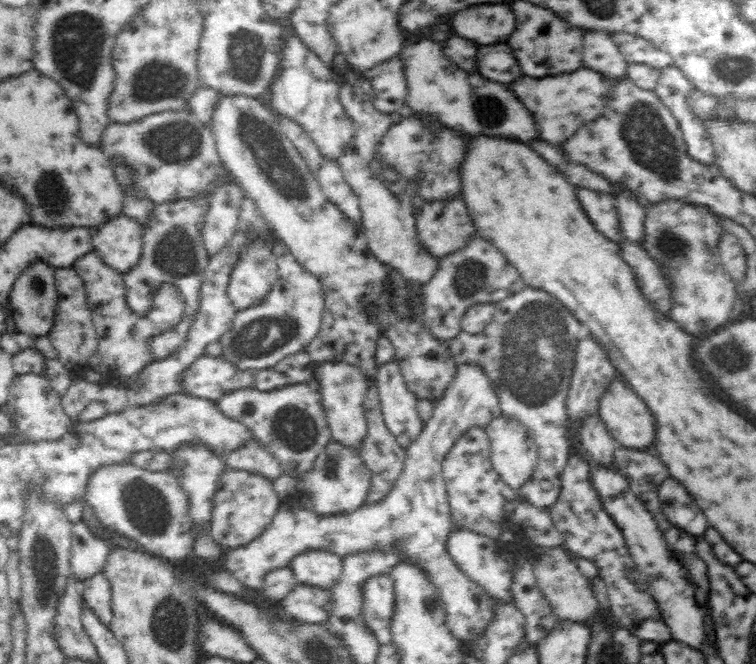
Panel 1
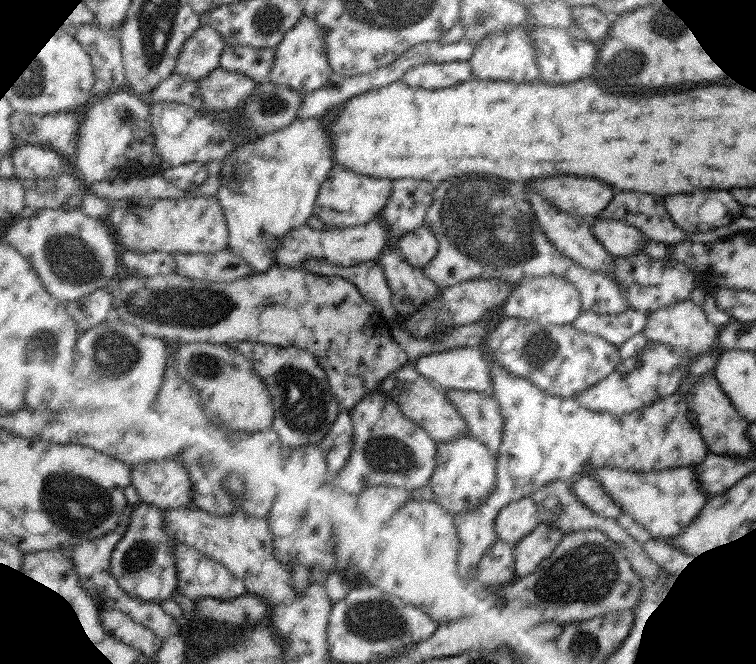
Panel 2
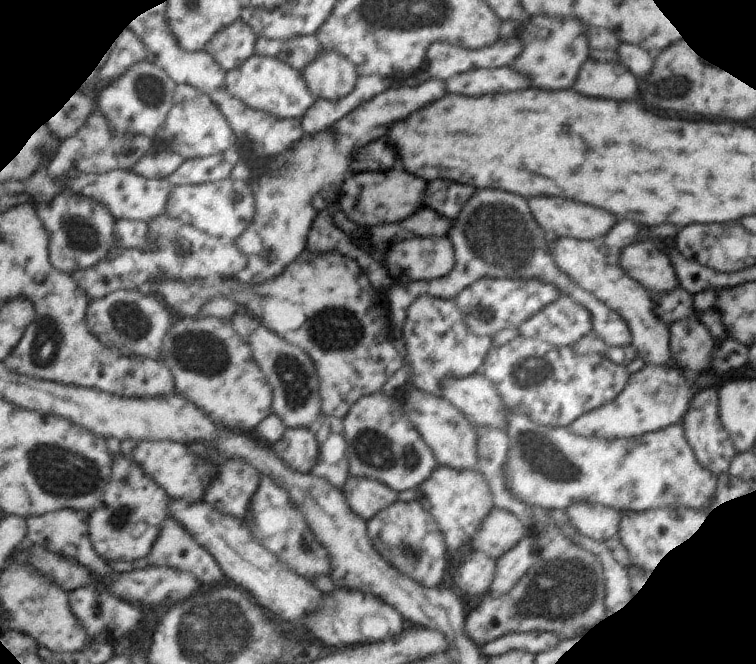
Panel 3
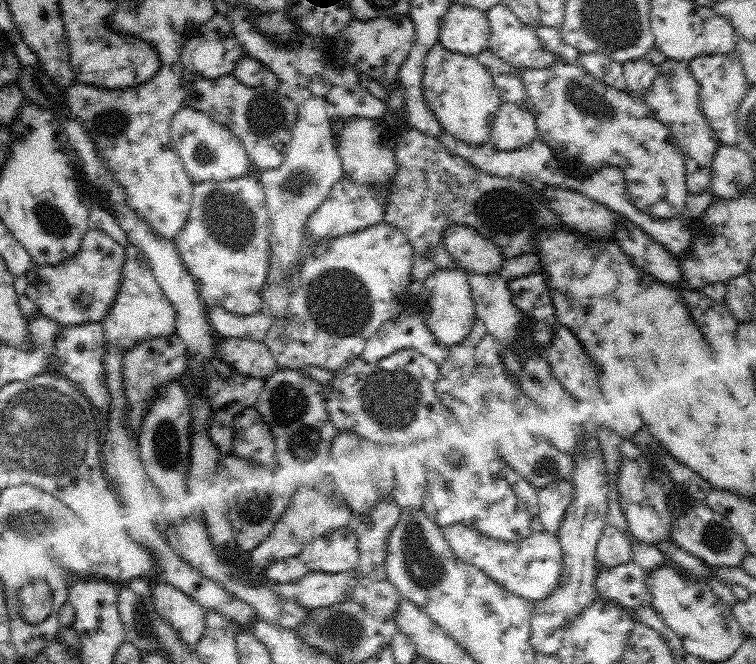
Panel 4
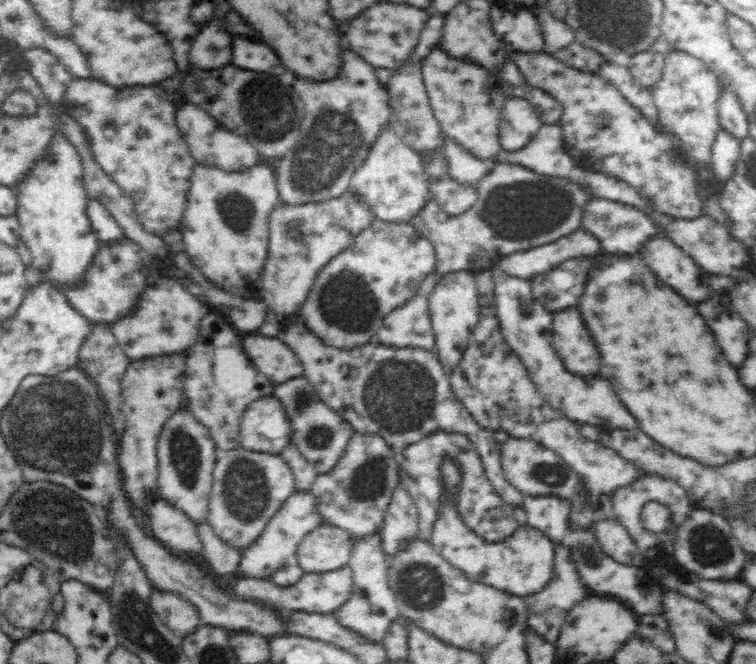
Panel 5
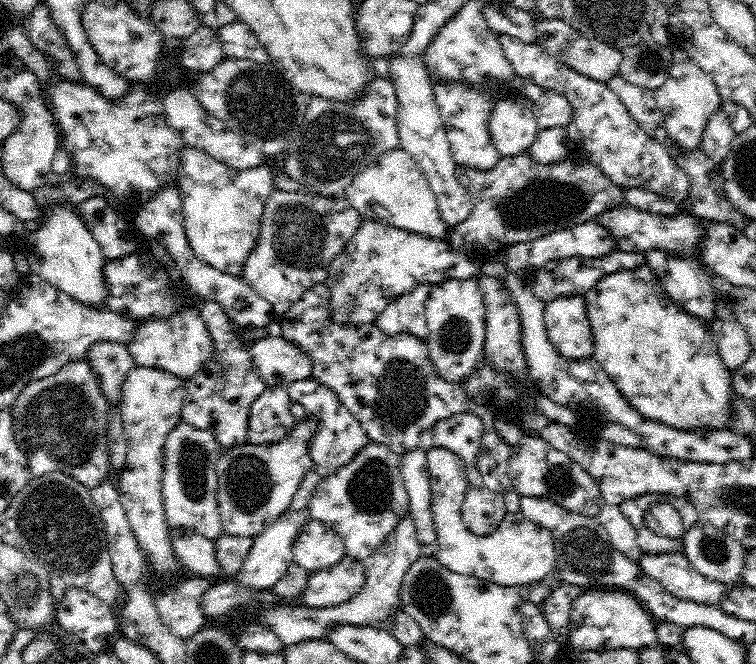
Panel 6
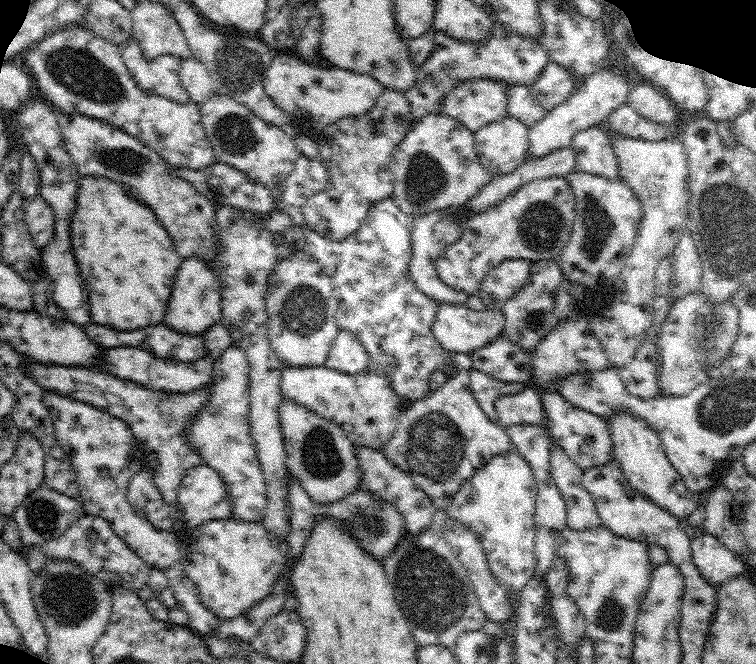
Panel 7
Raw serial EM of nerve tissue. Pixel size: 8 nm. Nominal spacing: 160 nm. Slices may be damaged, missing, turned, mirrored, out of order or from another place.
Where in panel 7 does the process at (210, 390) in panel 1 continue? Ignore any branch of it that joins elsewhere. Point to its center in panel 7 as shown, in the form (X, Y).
(457, 328)

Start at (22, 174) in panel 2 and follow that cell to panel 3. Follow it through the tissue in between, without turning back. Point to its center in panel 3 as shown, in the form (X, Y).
(67, 112)

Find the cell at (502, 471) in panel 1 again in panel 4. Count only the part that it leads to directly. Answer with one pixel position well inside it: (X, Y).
(541, 464)

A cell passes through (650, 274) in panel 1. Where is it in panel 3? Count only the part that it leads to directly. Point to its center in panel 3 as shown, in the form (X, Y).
(555, 49)

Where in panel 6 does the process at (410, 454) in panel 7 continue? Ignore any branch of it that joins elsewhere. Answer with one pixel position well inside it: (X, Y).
(300, 235)

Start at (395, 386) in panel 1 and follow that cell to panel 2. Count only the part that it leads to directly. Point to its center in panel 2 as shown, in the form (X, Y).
(462, 367)

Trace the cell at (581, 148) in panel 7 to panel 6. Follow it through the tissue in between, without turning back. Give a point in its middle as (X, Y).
(197, 554)

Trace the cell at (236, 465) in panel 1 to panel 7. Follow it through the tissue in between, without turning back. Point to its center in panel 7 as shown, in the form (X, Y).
(504, 281)

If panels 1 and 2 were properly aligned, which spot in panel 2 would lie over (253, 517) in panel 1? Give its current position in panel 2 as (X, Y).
(435, 545)

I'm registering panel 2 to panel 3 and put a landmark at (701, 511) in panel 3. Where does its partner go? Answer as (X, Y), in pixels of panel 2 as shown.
(712, 475)

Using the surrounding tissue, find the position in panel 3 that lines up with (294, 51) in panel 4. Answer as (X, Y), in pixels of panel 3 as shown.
(124, 184)

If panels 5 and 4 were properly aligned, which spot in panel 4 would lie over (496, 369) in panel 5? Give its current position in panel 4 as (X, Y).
(487, 372)

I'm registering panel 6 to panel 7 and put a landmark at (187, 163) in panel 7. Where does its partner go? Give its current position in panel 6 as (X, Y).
(608, 442)

